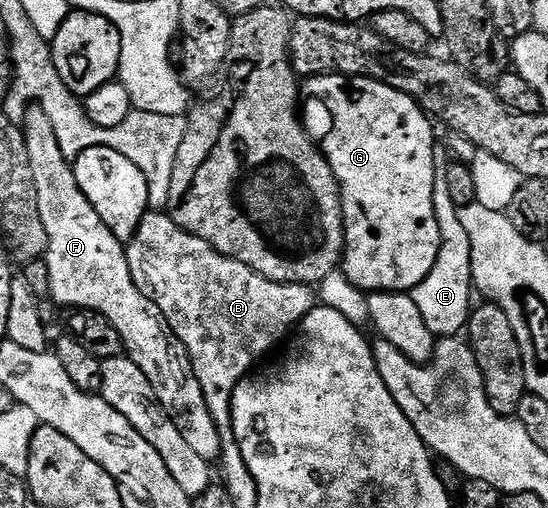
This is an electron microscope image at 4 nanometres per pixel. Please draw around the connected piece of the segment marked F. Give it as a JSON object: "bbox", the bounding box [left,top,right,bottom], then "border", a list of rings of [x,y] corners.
{"bbox":[22,107,220,463],"border":[[[39,107],[29,108],[24,114],[22,128],[38,191],[38,211],[42,211],[42,227],[46,227],[48,236],[48,289],[52,292],[53,299],[60,305],[72,305],[68,307],[73,310],[89,309],[106,315],[106,319],[110,319],[110,323],[118,327],[118,335],[122,335],[127,356],[131,357],[134,363],[138,363],[138,367],[142,367],[142,375],[150,379],[158,403],[166,411],[166,415],[170,415],[174,427],[178,427],[178,432],[182,434],[182,439],[186,439],[187,445],[198,455],[202,455],[202,459],[209,463],[215,462],[220,456],[218,427],[210,415],[210,407],[206,407],[206,395],[202,395],[202,383],[198,383],[198,375],[194,375],[188,348],[174,335],[170,323],[164,318],[159,307],[134,283],[134,275],[130,275],[125,242],[119,241],[112,234],[110,227],[102,223],[98,211],[94,211],[86,195],[82,195],[73,162],[63,154],[50,117]]]}

